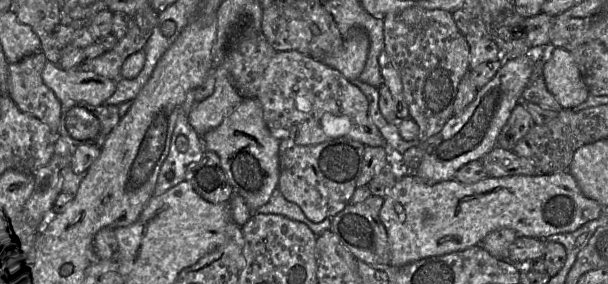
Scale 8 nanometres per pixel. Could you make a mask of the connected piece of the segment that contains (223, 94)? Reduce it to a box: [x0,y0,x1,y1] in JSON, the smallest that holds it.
[154,56,243,195]

